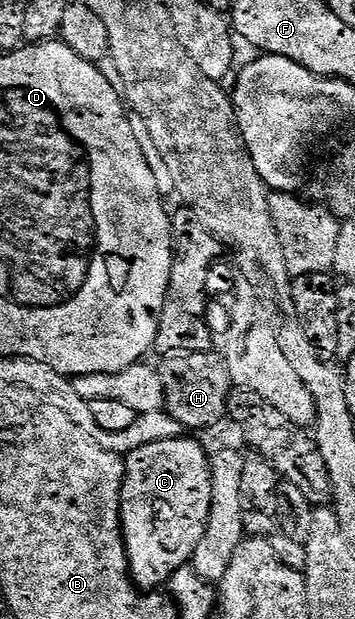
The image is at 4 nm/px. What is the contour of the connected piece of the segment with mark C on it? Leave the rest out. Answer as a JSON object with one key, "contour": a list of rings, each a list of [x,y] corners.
{"contour":[[[170,439],[141,443],[127,453],[124,462],[124,482],[120,485],[120,527],[131,575],[144,584],[164,584],[185,567],[184,563],[189,563],[195,548],[202,541],[211,512],[209,453],[204,453],[203,446],[196,440]]]}

